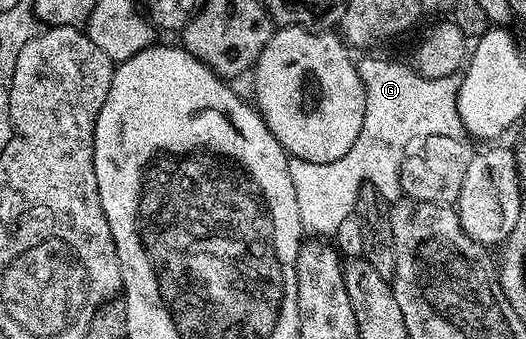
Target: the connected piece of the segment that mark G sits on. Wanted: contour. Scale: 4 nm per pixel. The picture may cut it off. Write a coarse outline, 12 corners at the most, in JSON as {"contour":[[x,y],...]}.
{"contour":[[357,64],[365,118],[332,164],[295,160],[304,233],[343,224],[331,191],[395,188],[420,141],[464,135],[458,75]]}

